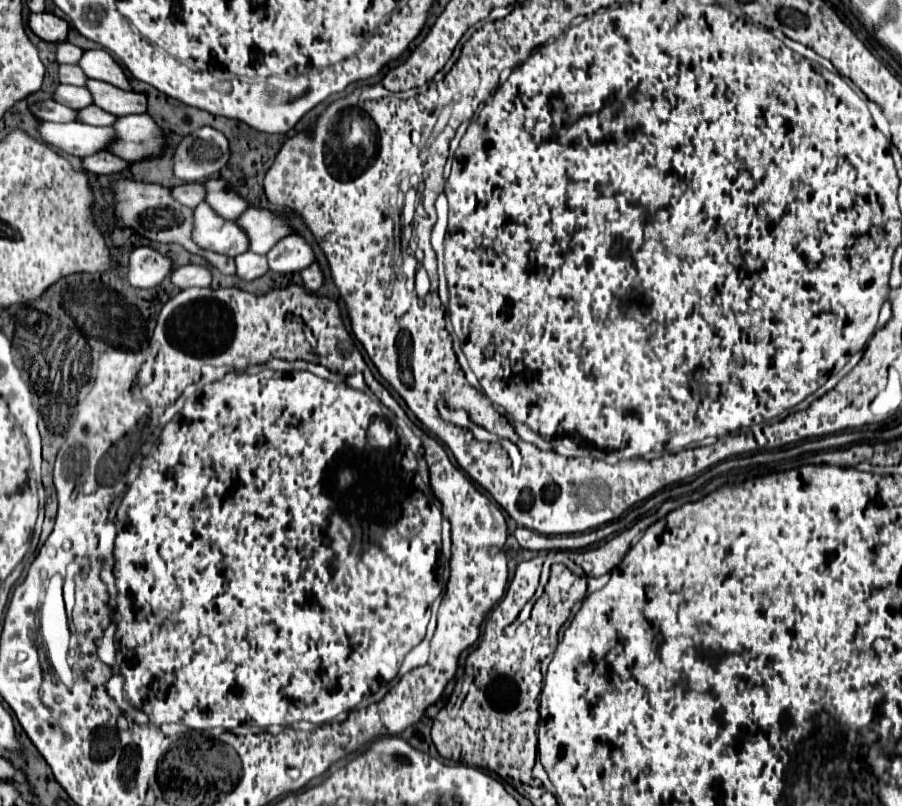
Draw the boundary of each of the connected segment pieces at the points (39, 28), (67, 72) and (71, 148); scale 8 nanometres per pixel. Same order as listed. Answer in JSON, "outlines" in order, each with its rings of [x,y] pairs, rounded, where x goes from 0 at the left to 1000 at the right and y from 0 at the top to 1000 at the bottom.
{"outlines":[[[[34,16],[32,33],[34,33],[34,38],[41,46],[45,46],[48,51],[54,51],[54,53],[72,51],[74,48],[74,41],[76,41],[74,26],[61,21],[59,16],[41,16],[41,19]]],[[[68,81],[65,83],[65,100],[74,103],[74,105],[94,108],[96,93],[92,91],[92,86],[88,86],[88,81]]],[[[48,150],[43,167],[50,177],[70,185],[76,192],[99,195],[123,180],[123,158],[105,158],[94,153],[57,153]]]]}

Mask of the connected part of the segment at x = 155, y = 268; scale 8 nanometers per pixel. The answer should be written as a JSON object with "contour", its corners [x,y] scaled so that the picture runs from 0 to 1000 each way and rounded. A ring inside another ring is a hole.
{"contour":[[[152,306],[143,319],[141,349],[147,356],[167,359],[174,356],[183,344],[187,344],[190,334],[192,334],[190,319],[167,306]]]}

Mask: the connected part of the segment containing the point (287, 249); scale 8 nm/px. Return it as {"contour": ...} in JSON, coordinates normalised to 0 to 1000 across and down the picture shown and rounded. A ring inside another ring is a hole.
{"contour":[[[320,292],[296,314],[296,321],[300,336],[325,339],[340,334],[349,324],[349,311],[334,292]]]}

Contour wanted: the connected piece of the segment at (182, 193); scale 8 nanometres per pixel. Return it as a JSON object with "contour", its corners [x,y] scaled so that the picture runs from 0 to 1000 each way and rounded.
{"contour":[[[203,227],[192,232],[192,244],[198,247],[198,252],[216,259],[218,252],[227,249],[227,227]]]}

